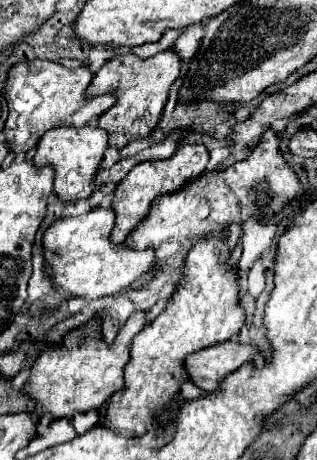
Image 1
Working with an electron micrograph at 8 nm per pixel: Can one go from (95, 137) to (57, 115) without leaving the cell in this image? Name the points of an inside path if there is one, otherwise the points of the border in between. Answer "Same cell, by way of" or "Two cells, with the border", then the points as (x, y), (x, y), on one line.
Two cells, with the border (36, 147), (44, 133), (47, 133), (49, 130), (62, 127), (79, 129), (86, 125), (96, 125)

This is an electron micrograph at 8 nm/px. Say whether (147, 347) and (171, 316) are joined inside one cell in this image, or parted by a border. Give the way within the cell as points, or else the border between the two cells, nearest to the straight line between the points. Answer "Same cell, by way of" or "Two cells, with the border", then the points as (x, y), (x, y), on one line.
Same cell, by way of (155, 332)

